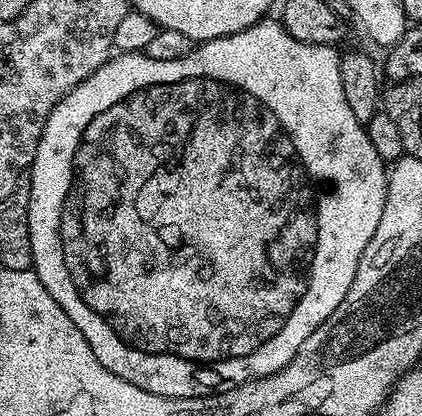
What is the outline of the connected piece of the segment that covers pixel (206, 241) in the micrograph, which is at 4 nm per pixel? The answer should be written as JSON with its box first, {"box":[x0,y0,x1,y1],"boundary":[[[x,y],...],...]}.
{"box":[30,17,389,397],"boundary":[[[265,17],[244,31],[201,42],[189,55],[174,61],[154,61],[146,53],[117,54],[54,105],[30,168],[32,265],[50,297],[82,329],[94,357],[110,373],[146,389],[146,393],[158,393],[158,397],[216,395],[240,383],[259,380],[259,375],[271,377],[283,371],[302,341],[342,305],[350,293],[358,261],[370,245],[378,221],[382,221],[389,168],[350,110],[342,89],[341,52],[336,50],[332,45],[319,47],[298,41],[286,33],[283,23]]]}

